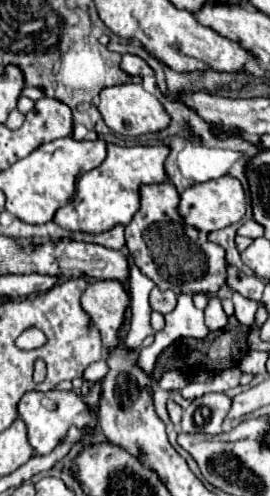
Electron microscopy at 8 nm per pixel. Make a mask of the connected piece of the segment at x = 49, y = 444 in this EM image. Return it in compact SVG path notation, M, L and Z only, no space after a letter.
M30 391L26 393L18 403L18 415L26 423L28 429L28 443L38 455L48 455L60 441L62 435L70 427L82 427L82 423L90 423L90 411L86 411L86 403L82 403L82 397L74 391Z

